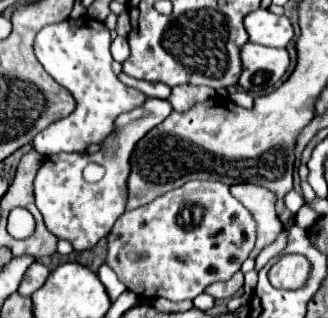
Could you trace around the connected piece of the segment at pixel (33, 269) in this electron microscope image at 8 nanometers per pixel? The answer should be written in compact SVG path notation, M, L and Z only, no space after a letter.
M34 262L34 264L28 268L28 272L24 274L18 292L20 292L22 296L32 296L32 294L46 282L48 274L50 274L50 270L48 270L44 264Z

